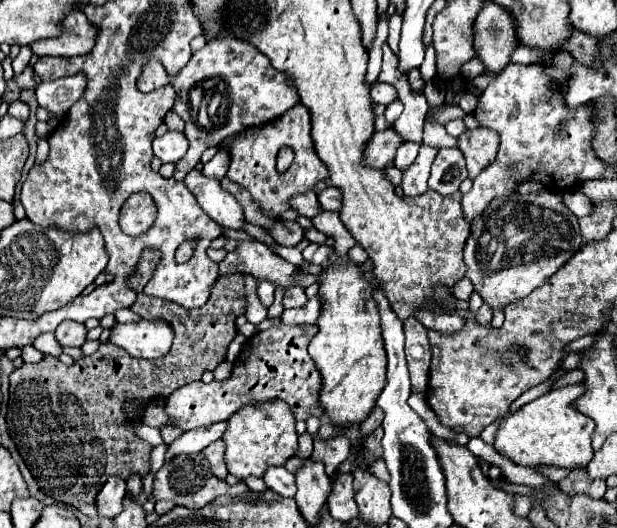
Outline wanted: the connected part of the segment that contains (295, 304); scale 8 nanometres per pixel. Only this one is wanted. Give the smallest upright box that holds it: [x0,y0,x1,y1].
[284,286,308,308]

